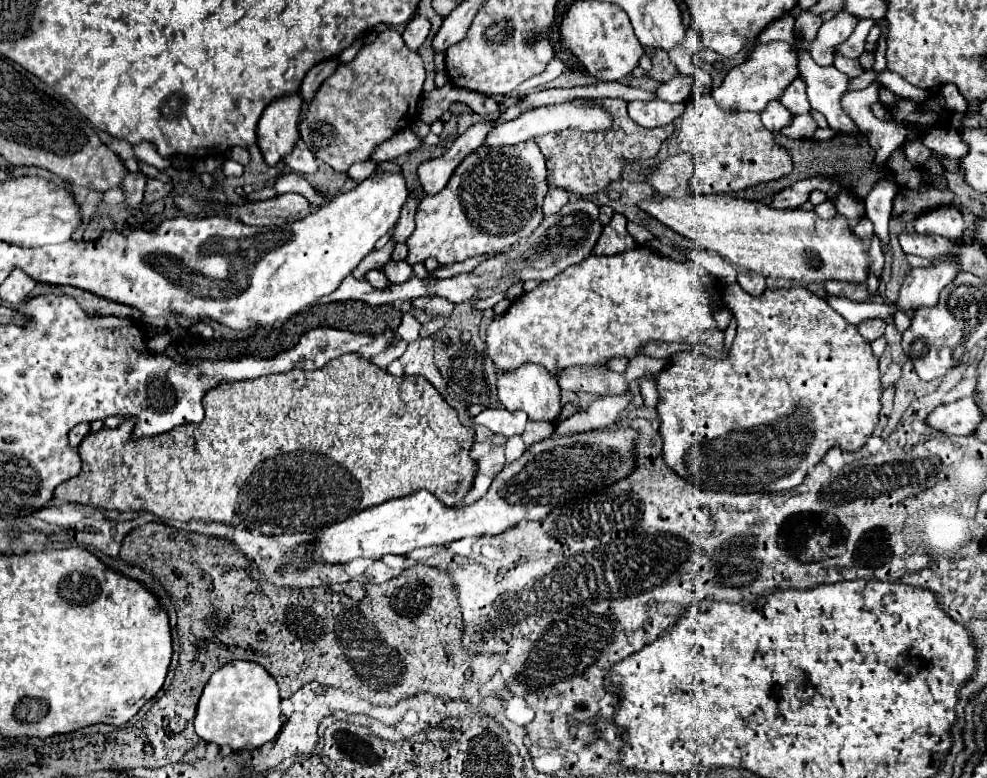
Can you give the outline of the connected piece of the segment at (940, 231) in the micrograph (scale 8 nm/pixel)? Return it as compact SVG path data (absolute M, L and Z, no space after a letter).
M939 207L917 217L915 231L919 235L941 235L947 239L963 237L965 221L957 207Z

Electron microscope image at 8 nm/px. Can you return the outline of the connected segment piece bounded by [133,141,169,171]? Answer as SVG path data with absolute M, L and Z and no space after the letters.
M143 141L143 143L135 145L133 149L135 149L135 157L137 157L141 163L153 165L153 167L155 167L155 169L159 169L159 171L165 171L165 169L169 167L169 159L161 157L161 155L157 153L157 149L155 149L151 143Z

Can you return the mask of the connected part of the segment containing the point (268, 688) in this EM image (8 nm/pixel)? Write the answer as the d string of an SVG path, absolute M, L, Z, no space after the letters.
M231 661L211 675L203 695L197 703L197 713L193 719L195 733L205 743L215 743L217 747L259 749L261 745L273 741L281 729L279 719L279 689L275 679L251 661Z

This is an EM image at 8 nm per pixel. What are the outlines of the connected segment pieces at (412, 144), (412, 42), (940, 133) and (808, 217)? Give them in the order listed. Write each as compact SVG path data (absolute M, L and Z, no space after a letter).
M403 129L399 133L395 133L391 139L387 139L385 143L381 143L375 153L373 153L373 161L391 161L399 155L411 153L415 149L419 149L423 145L423 141L411 131L411 129Z
M417 15L417 17L413 17L409 23L407 23L407 27L405 27L405 31L403 31L403 41L405 41L405 45L411 49L411 51L417 51L419 47L421 47L421 43L425 41L425 37L427 37L427 33L429 33L429 21L423 17L423 15Z
M931 129L925 137L921 137L921 141L929 149L933 149L933 151L945 155L945 157L951 157L951 159L959 159L959 157L963 157L969 151L969 147L959 139L955 129L953 131Z
M679 153L665 159L647 175L647 181L663 197L655 201L641 201L639 207L679 235L693 239L703 249L715 251L733 265L755 271L763 277L793 279L805 285L823 283L829 279L847 283L867 281L869 247L851 231L845 217L821 219L813 211L773 209L765 203L735 197L697 197L689 191L691 173L693 165L689 155Z

